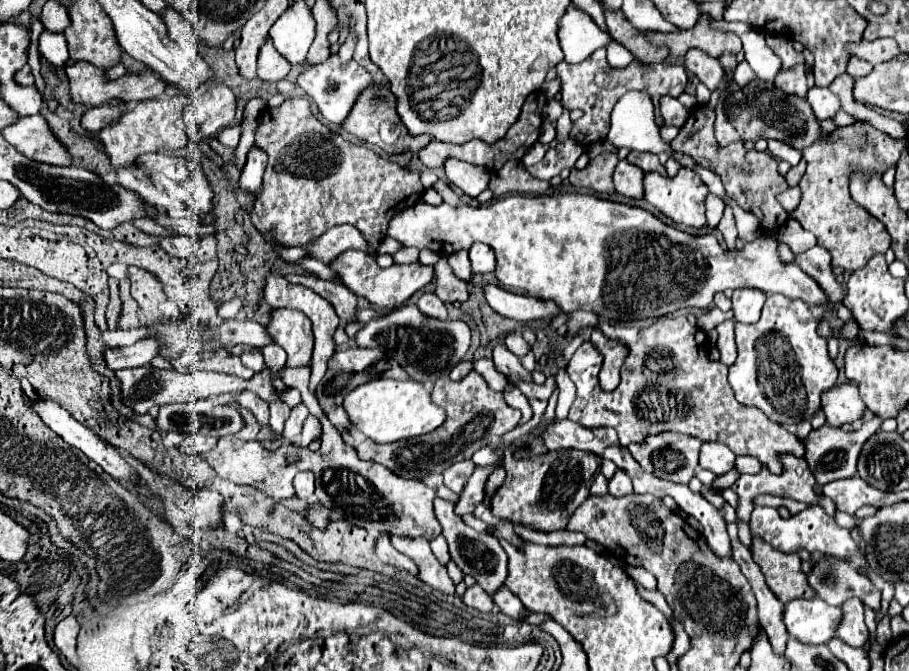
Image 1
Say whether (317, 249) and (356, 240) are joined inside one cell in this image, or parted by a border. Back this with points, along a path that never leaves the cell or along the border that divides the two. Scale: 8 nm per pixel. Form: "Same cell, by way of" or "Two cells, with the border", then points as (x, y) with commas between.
Same cell, by way of (340, 245)

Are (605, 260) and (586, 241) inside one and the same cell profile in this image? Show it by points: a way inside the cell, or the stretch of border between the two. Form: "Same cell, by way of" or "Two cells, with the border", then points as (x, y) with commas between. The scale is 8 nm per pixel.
Same cell, by way of (594, 254)

